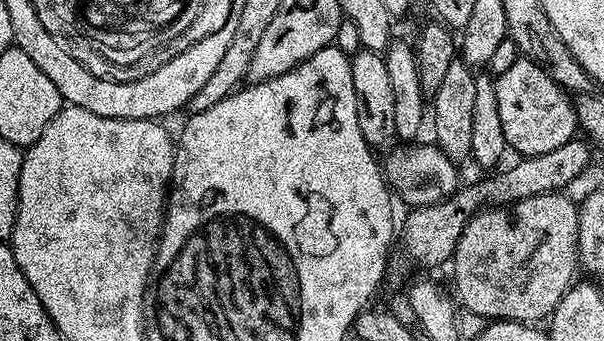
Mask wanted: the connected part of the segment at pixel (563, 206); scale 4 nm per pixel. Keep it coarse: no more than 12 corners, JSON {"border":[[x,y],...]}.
{"border":[[569,194],[471,215],[457,302],[549,320],[578,263]]}

